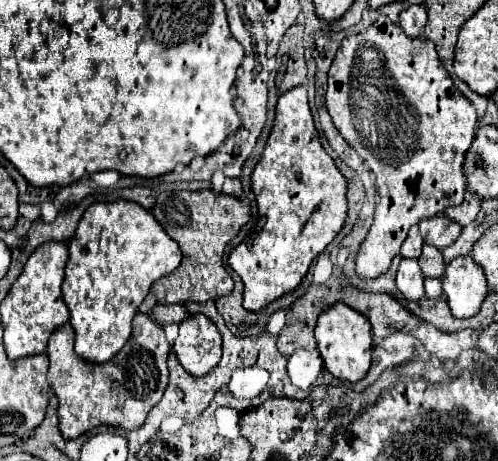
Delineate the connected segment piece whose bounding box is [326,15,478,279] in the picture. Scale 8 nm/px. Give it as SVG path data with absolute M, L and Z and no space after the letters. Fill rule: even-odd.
M380 15L366 31L350 35L342 41L330 73L328 73L328 91L326 91L326 109L342 133L342 137L356 149L356 153L366 161L370 171L376 175L378 187L378 205L374 213L372 227L356 251L356 275L360 279L376 279L382 275L394 255L398 255L408 229L422 219L440 215L448 205L460 205L464 199L466 183L462 175L464 153L472 145L478 119L472 103L454 87L448 71L440 63L436 55L436 47L428 39L408 39L400 25L392 23L386 15ZM388 71L388 91L392 91L392 105L372 105L362 103L360 97L368 95L352 95L356 85L384 85L384 73Z

